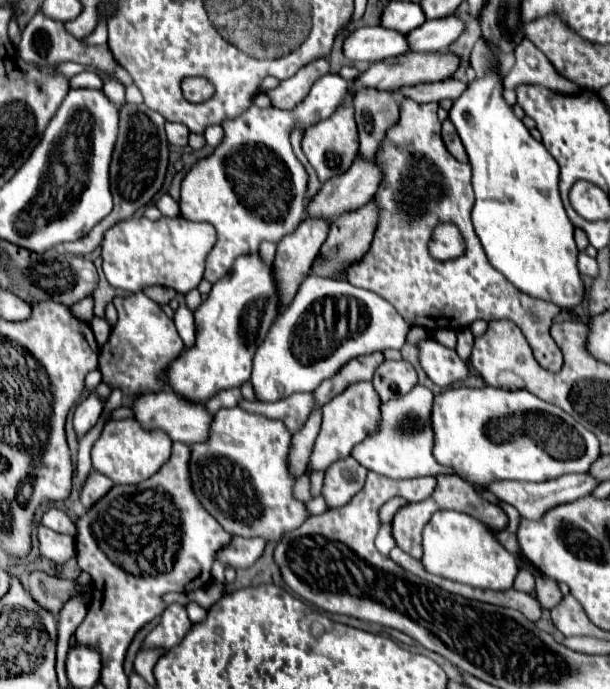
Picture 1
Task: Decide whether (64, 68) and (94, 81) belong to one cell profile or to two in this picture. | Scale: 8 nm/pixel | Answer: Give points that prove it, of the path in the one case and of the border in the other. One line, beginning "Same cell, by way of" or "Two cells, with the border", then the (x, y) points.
Two cells, with the border (70, 80), (71, 77), (74, 77), (75, 75), (82, 73), (84, 70), (91, 70), (95, 72)

